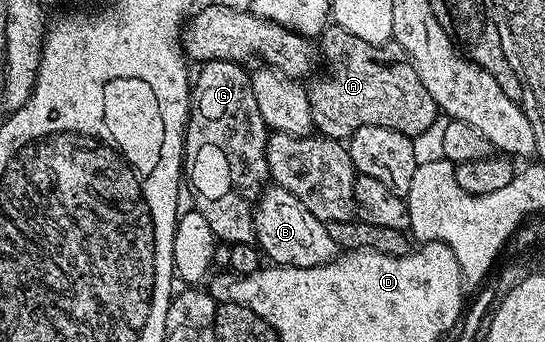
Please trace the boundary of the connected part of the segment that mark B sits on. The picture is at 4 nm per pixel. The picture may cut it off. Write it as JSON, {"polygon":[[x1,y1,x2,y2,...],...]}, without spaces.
{"polygon":[[278,185,268,186,258,200,253,212,253,239,258,250,266,258,268,255,272,264,281,267,319,267,322,263,330,263,337,254,327,224,313,217,300,199]]}

